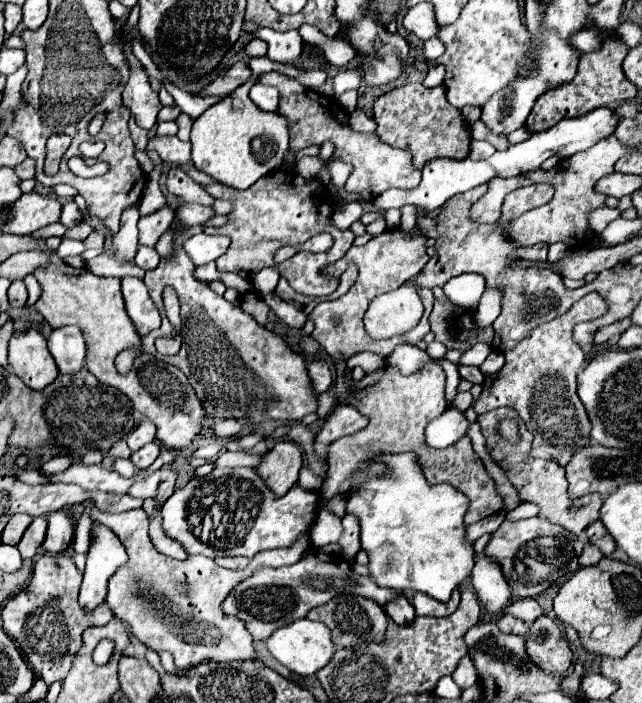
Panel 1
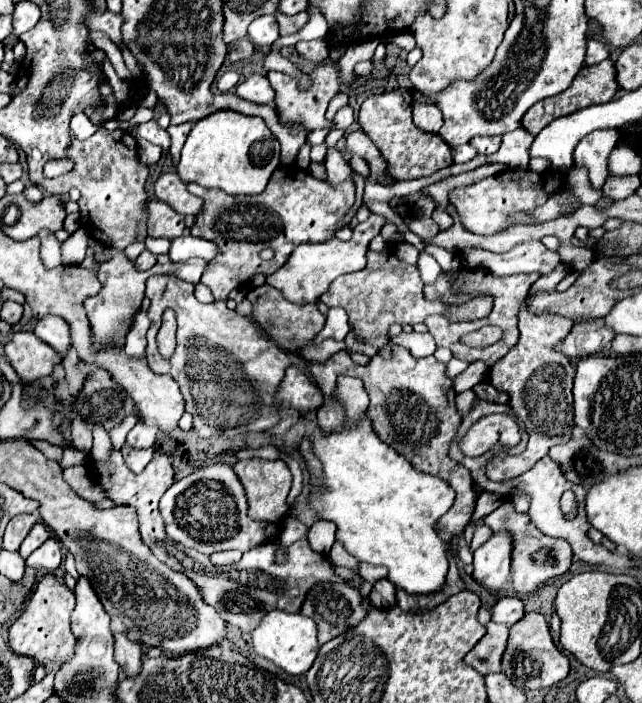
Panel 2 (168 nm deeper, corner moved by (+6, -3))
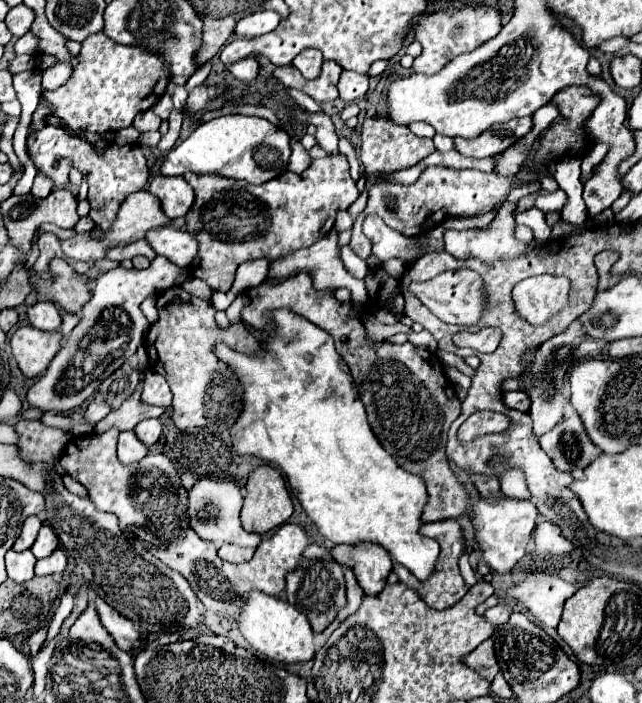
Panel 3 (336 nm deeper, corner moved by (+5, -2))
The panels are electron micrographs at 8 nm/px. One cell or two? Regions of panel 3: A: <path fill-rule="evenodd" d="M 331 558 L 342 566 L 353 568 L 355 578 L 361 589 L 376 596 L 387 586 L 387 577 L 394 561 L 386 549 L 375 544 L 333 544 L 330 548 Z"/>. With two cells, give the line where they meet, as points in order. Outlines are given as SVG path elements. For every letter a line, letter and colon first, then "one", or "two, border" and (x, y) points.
A: one

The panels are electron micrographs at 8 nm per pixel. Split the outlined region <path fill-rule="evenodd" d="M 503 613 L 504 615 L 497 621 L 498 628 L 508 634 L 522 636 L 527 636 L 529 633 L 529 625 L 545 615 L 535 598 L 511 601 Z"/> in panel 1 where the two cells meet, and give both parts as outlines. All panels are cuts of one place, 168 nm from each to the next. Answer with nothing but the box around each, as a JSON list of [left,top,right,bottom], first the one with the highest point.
[[503,598,545,626],[497,614,530,636]]

